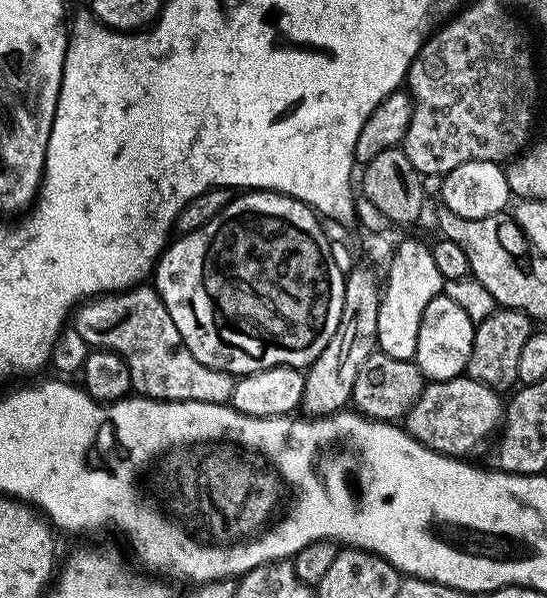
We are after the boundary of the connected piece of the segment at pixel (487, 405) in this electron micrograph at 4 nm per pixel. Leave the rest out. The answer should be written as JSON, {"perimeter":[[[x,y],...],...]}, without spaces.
{"perimeter":[[[459,377],[439,383],[427,382],[416,405],[405,417],[404,429],[416,441],[420,441],[428,449],[439,451],[441,455],[470,457],[490,434],[493,436],[503,426],[503,423],[503,396],[480,381]]]}

